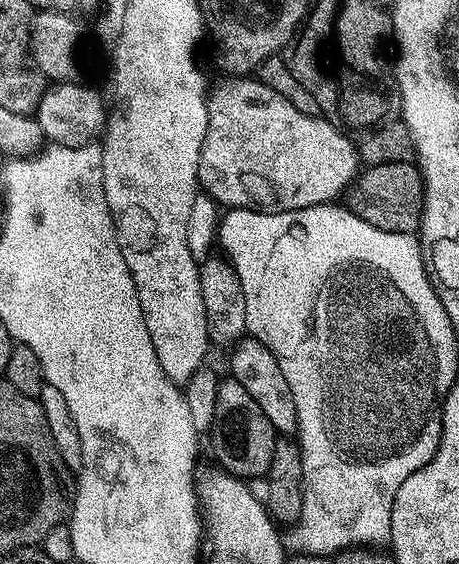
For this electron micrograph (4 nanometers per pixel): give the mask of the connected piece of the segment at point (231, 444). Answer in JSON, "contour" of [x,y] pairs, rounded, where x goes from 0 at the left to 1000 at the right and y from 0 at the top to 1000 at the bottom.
{"contour":[[[492,667],[473,679],[468,738],[455,754],[451,775],[464,782],[464,805],[481,824],[475,828],[512,848],[545,851],[575,849],[584,842],[608,771],[590,745],[573,738],[573,723],[564,723],[564,716],[556,716],[553,706],[538,697],[538,688],[529,688],[516,670]]]}

